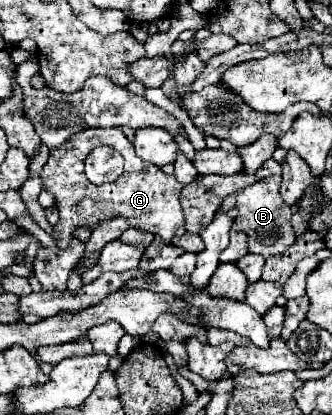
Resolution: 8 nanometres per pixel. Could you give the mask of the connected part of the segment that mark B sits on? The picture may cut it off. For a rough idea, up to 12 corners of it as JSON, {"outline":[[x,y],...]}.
{"outline":[[280,176],[226,196],[232,228],[264,258],[296,242]]}

